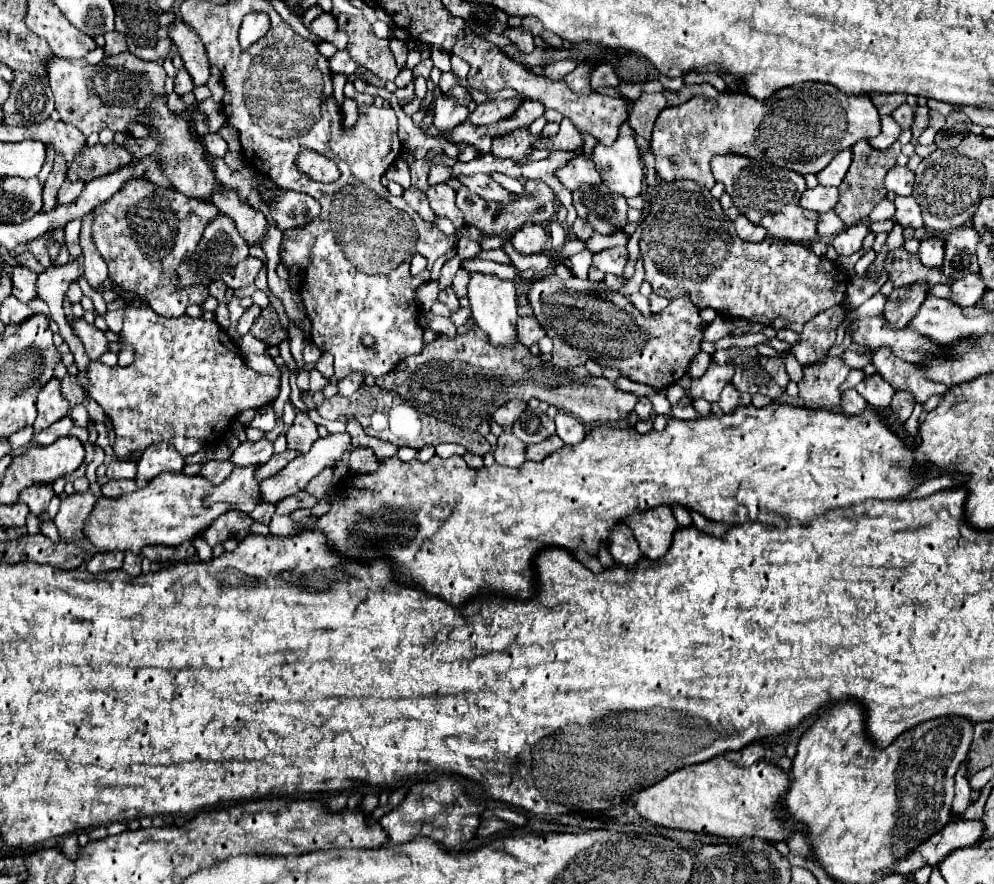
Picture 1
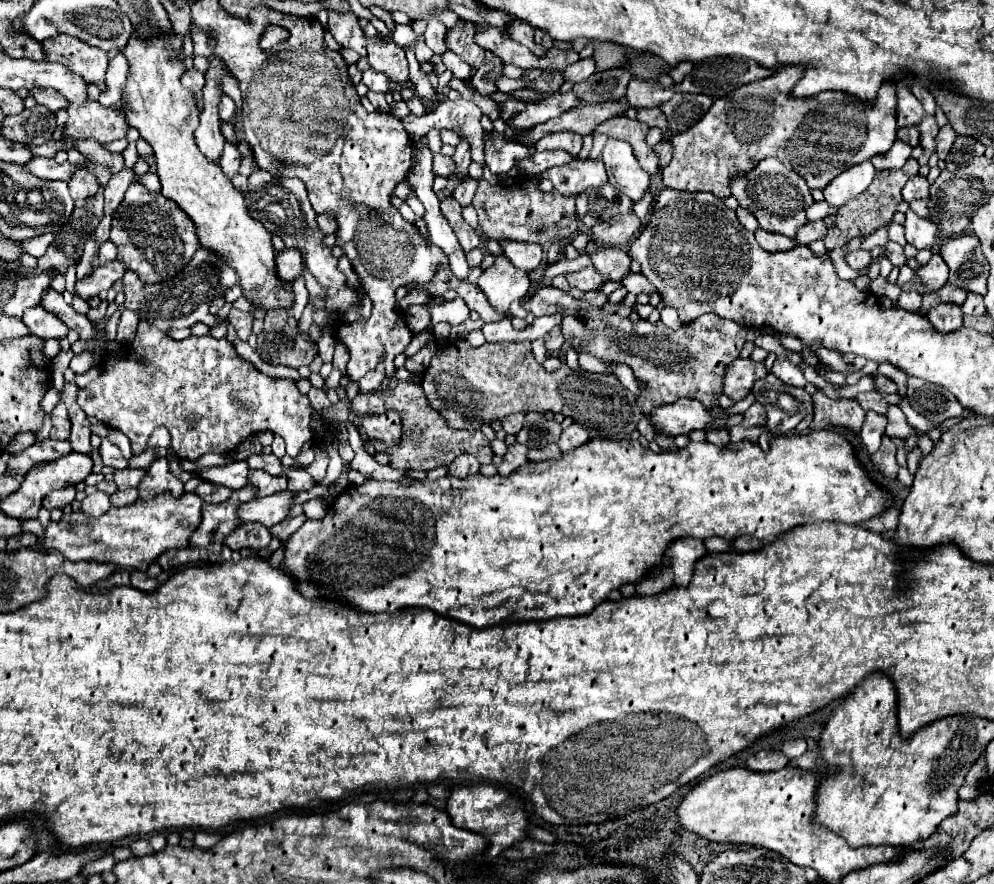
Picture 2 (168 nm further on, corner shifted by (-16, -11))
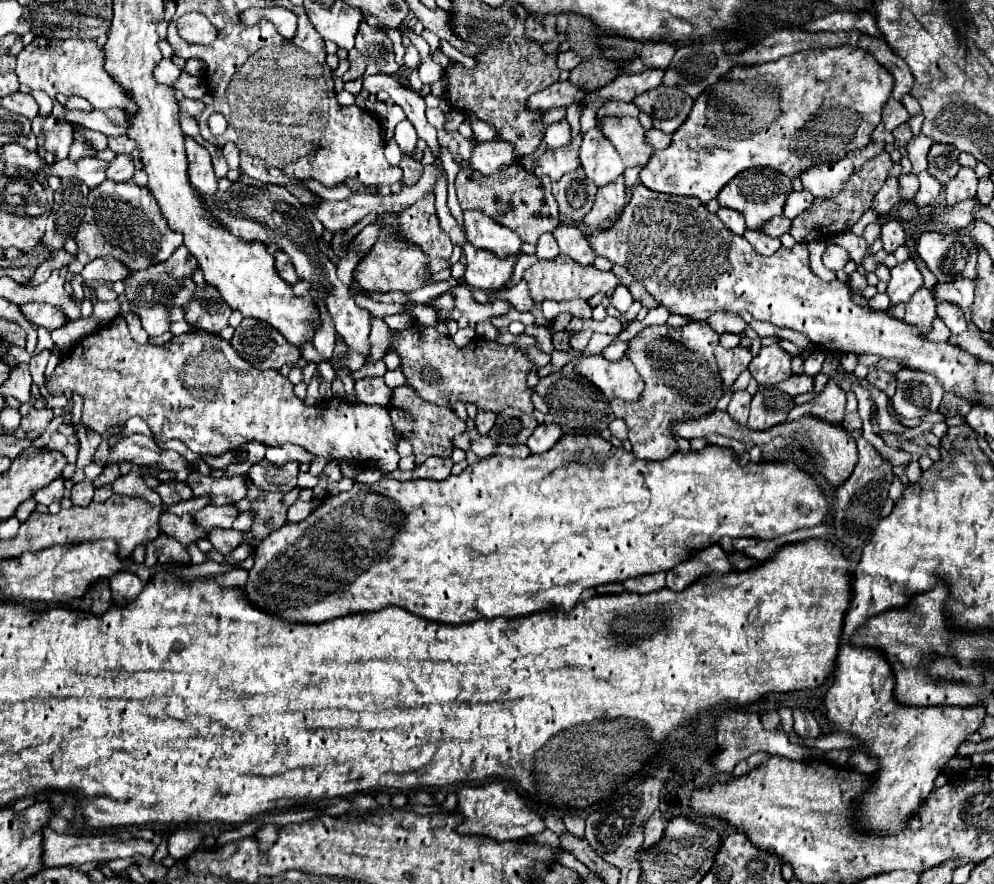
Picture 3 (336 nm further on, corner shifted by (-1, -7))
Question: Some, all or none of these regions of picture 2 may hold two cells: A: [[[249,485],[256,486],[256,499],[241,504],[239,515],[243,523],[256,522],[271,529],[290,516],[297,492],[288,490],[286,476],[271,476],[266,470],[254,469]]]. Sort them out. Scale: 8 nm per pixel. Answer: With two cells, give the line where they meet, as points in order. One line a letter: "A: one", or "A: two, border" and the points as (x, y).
A: two, border (287, 489), (271, 493), (256, 497)

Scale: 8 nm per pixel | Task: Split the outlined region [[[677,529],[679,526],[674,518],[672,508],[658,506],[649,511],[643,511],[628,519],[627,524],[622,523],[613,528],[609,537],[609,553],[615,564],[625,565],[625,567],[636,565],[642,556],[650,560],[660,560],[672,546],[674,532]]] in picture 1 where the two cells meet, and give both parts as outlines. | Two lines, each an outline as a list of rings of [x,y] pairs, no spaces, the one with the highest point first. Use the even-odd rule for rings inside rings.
[[[658,506],[635,514],[627,521],[643,557],[660,560],[672,546],[674,532],[679,529],[672,508]]]
[[[624,523],[616,525],[610,532],[608,549],[615,564],[625,567],[636,565],[643,556],[632,530]]]

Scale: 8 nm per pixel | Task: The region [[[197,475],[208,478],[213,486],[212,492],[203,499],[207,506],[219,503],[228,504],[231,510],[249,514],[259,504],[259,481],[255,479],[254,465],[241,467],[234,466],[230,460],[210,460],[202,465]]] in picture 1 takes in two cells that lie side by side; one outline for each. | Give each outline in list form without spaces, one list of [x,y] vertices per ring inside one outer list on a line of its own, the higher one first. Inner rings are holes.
[[[210,460],[204,463],[197,475],[208,478],[212,486],[218,486],[232,473],[235,466],[230,460]]]
[[[235,466],[223,483],[213,486],[212,492],[204,497],[203,502],[207,506],[228,504],[231,510],[252,513],[259,504],[259,481],[255,479],[255,466]]]

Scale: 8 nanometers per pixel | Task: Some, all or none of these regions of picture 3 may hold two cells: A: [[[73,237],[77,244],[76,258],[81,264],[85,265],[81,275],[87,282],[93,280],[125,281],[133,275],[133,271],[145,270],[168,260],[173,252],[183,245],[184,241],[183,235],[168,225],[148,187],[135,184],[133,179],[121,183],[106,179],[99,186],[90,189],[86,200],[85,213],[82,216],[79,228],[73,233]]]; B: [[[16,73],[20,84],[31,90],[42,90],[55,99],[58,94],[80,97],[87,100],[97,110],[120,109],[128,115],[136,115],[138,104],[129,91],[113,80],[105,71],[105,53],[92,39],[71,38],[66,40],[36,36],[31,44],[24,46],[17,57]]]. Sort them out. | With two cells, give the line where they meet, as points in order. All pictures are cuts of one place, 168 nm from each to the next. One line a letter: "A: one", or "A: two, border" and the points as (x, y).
A: two, border (86, 265), (92, 259), (110, 255), (119, 259), (132, 271)
B: one

